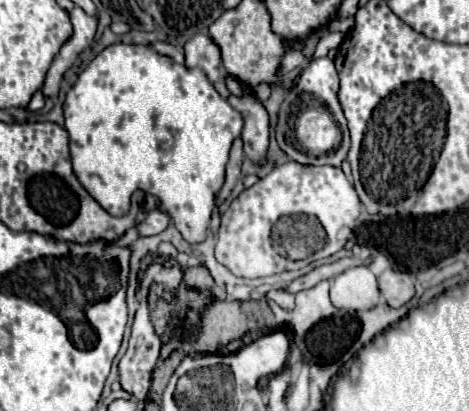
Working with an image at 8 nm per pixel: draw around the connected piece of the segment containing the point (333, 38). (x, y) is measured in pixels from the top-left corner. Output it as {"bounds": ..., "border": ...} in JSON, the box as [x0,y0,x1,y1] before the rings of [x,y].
{"bounds":[314,32,342,58],"border":[[[330,32],[330,34],[324,34],[316,46],[316,52],[314,52],[314,58],[320,58],[320,56],[326,56],[332,48],[338,48],[340,42],[342,42],[342,34],[336,34],[336,32]]]}

